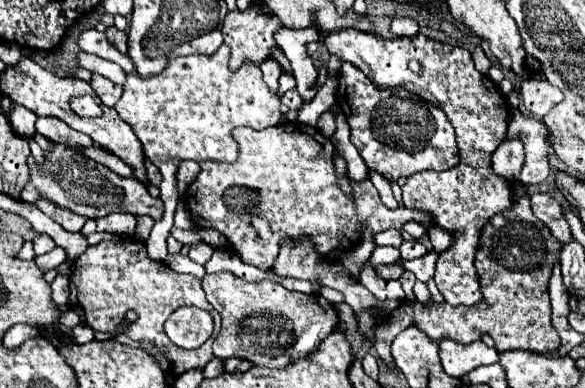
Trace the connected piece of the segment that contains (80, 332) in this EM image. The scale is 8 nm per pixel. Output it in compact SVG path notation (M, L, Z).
M79 324L79 326L73 328L73 340L75 340L77 344L87 344L87 342L91 342L93 338L95 338L95 330L91 330L89 326Z

